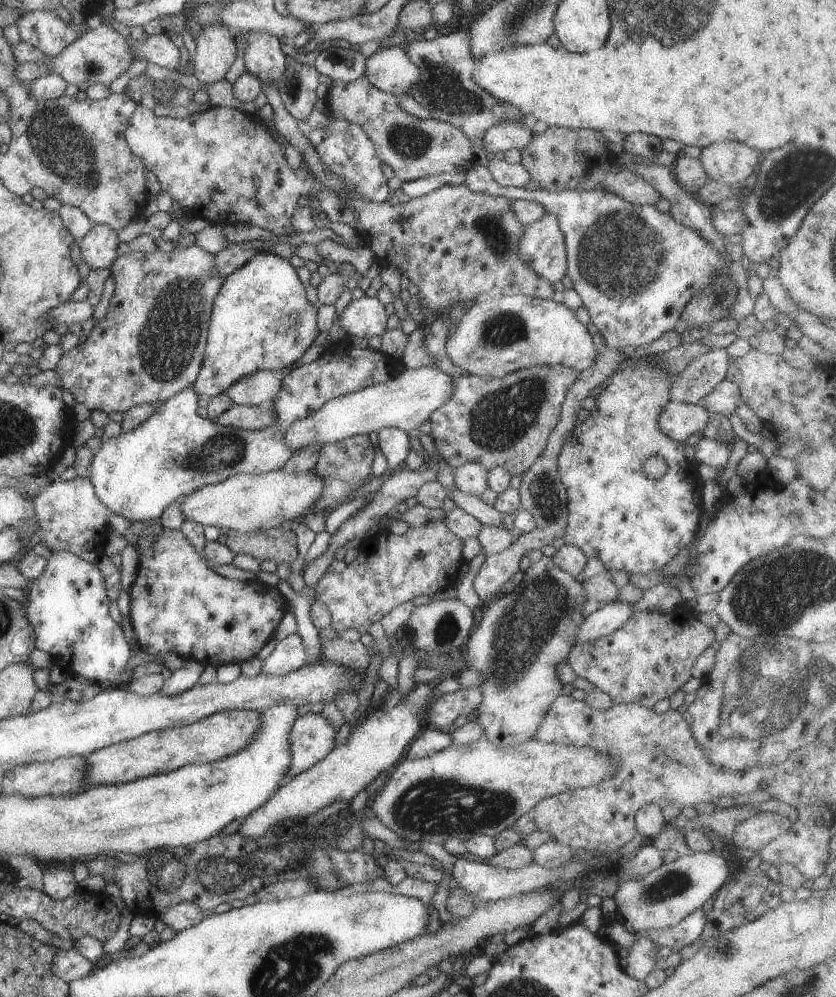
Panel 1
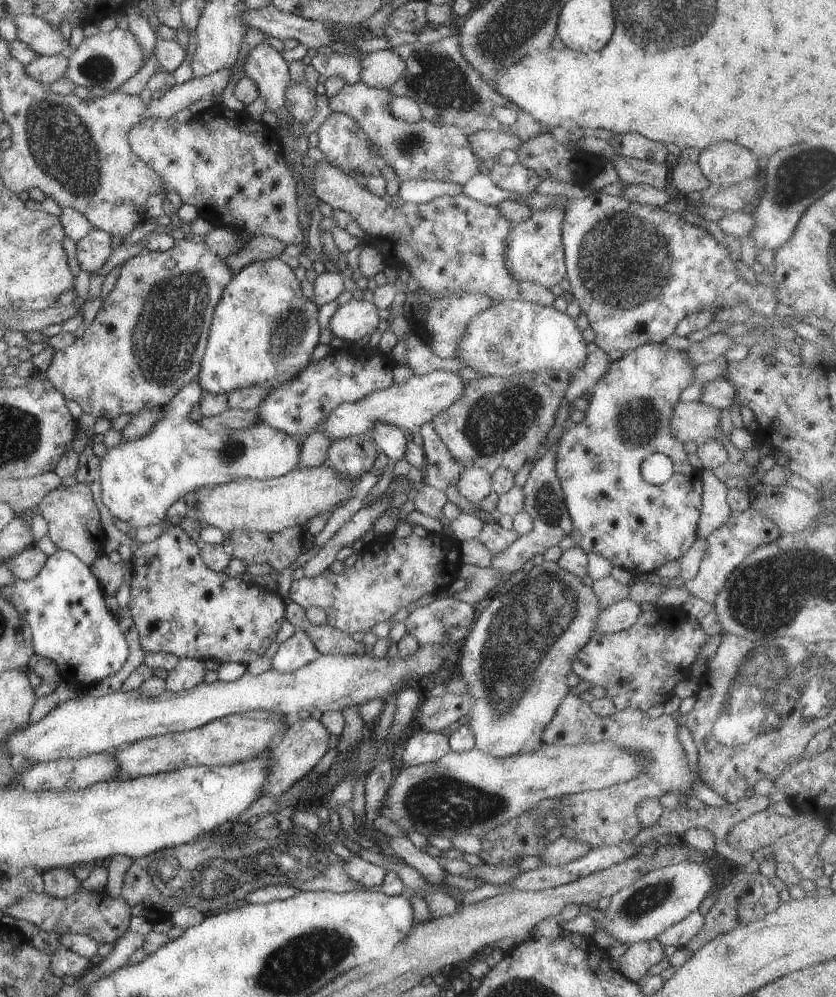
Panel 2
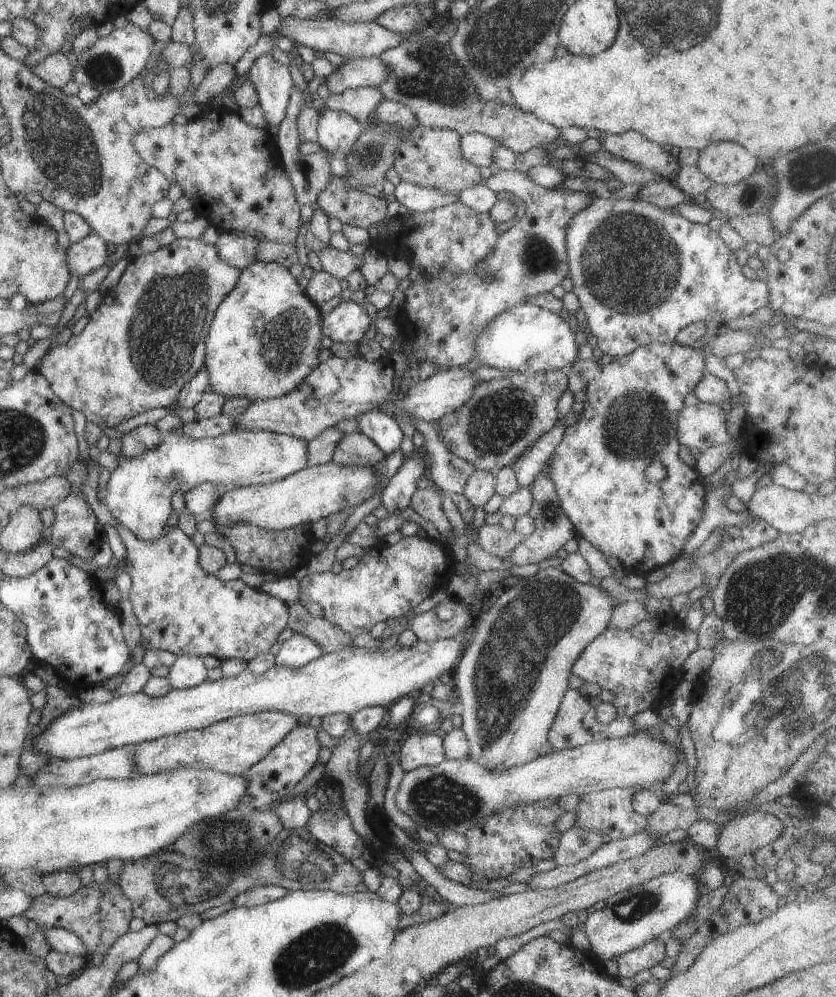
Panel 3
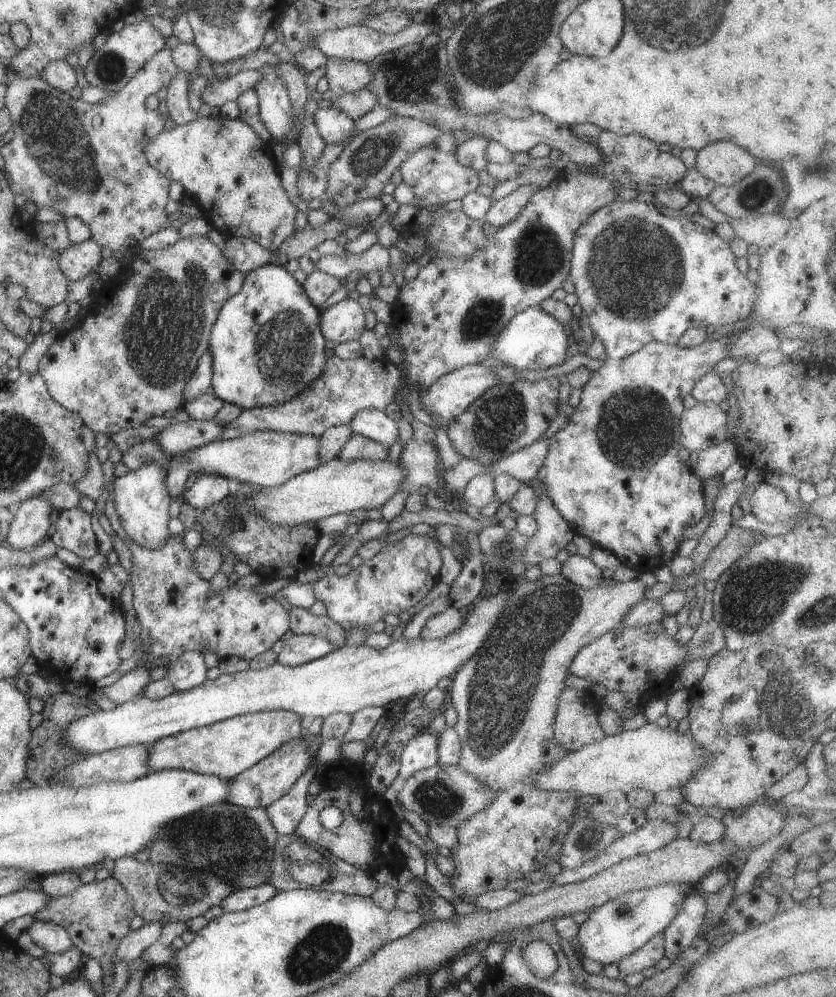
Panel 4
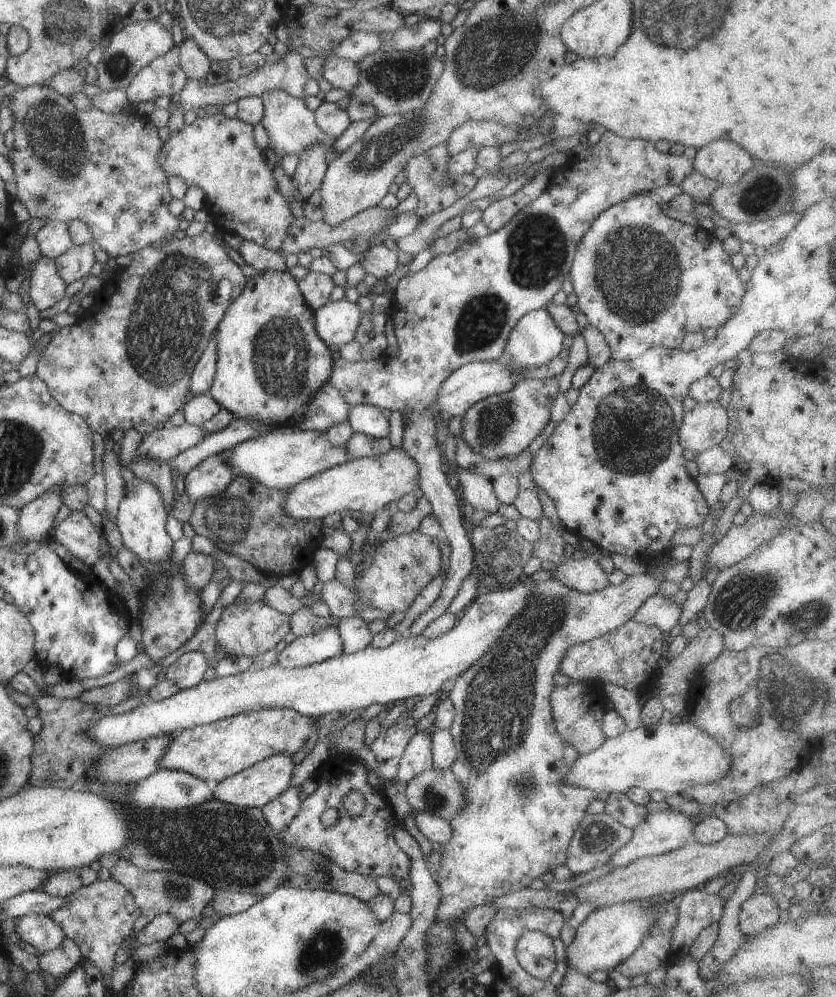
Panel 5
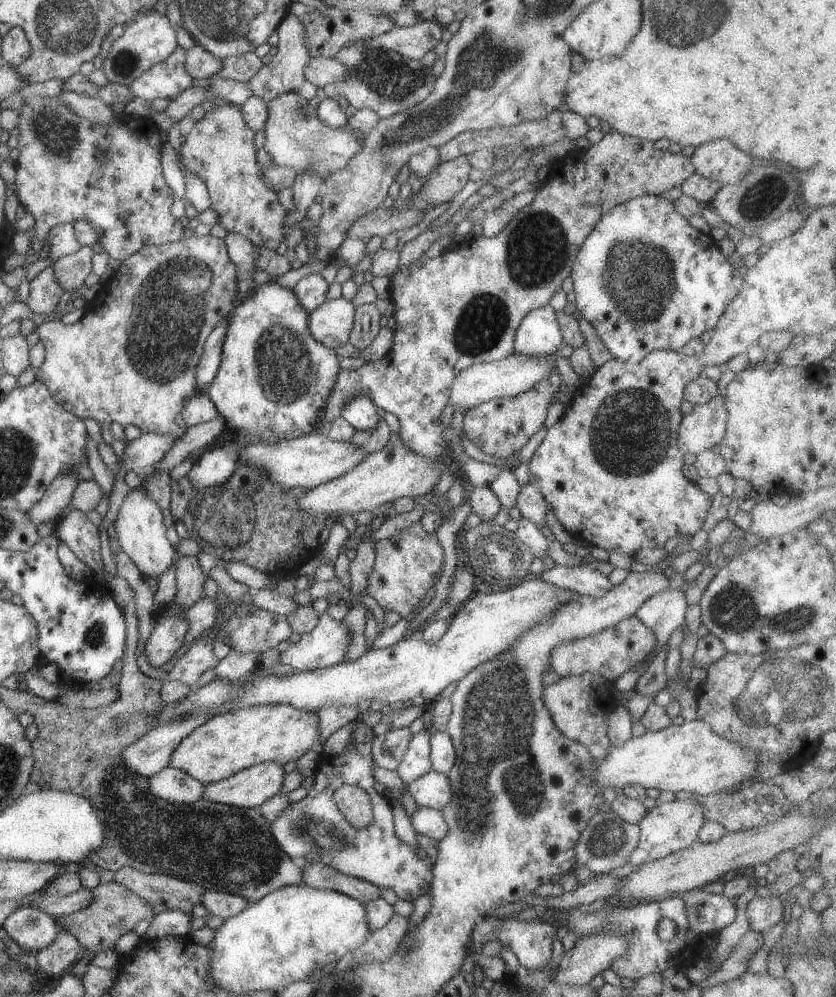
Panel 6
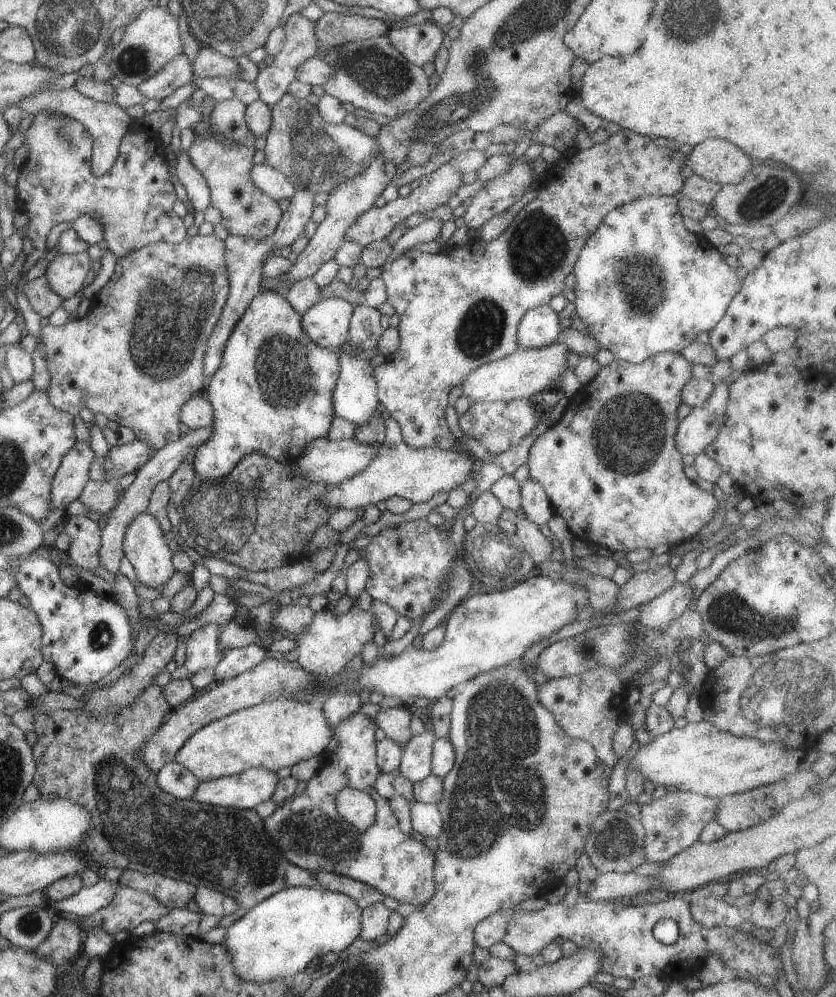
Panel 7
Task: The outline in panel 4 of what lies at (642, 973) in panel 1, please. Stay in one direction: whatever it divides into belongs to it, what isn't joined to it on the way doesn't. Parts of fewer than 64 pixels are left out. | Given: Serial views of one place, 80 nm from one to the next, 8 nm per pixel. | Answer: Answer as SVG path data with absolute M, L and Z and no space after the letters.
M654 934L643 946L636 951L624 956L617 964L619 979L627 974L641 972L643 968L649 968L664 956L664 934Z

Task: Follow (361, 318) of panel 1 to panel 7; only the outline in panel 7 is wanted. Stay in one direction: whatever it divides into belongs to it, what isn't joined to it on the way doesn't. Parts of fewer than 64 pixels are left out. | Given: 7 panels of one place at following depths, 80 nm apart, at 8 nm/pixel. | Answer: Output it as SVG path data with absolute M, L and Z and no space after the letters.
M320 298L301 314L303 332L320 347L337 352L348 340L349 318L353 306L347 299Z

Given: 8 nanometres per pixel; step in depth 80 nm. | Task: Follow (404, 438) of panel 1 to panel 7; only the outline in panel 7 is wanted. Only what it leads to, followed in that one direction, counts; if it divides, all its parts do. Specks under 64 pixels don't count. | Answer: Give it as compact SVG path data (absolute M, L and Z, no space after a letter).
M346 340L345 343L351 345L349 350L341 350L340 347L336 352L339 372L337 382L332 390L332 413L335 417L344 418L357 426L367 422L369 417L375 414L375 408L378 404L376 380L372 375L374 368L369 363L370 360L357 354L361 353L362 349L353 345L350 340Z

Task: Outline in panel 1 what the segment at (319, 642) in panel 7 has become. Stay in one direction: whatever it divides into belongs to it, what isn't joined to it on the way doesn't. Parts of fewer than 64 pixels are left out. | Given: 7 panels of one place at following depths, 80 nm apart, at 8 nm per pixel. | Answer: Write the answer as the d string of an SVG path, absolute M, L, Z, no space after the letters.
M298 633L289 634L281 640L277 640L273 650L261 660L261 674L267 676L283 676L298 670L305 660L305 646L301 643Z

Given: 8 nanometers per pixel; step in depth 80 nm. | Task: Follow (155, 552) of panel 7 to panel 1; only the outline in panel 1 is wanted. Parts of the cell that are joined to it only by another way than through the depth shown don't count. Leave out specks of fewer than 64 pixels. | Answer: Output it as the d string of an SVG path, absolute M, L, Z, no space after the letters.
M192 386L183 388L168 400L156 405L153 414L139 426L127 432L119 432L111 438L101 437L101 446L93 450L89 464L89 482L95 497L111 513L132 522L156 524L162 513L180 496L185 496L206 485L218 484L235 474L263 474L279 471L287 462L291 451L281 438L282 430L275 424L261 430L247 431L215 424L197 414L196 401L199 399Z

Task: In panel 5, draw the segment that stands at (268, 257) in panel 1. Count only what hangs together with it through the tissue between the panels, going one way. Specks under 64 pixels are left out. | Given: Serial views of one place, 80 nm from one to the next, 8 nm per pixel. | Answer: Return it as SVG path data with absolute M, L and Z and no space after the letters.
M263 271L247 279L239 296L225 309L213 337L216 338L216 369L207 393L234 417L264 423L271 429L289 430L285 424L299 423L308 409L308 401L326 384L332 371L332 352L317 336L314 310L305 302L288 271Z

